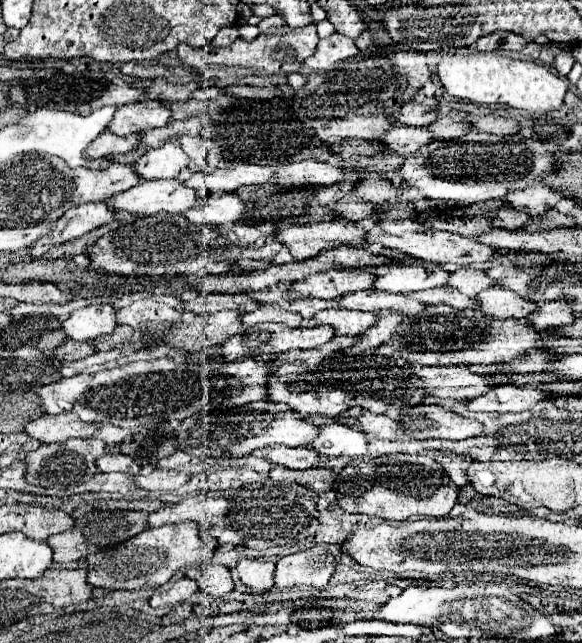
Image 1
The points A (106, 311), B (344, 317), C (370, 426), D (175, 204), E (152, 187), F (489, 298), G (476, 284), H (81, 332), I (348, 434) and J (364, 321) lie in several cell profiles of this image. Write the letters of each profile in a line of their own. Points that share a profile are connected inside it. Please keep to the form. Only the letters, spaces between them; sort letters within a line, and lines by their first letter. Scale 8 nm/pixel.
A H
B J
C
D E
F
G
I

